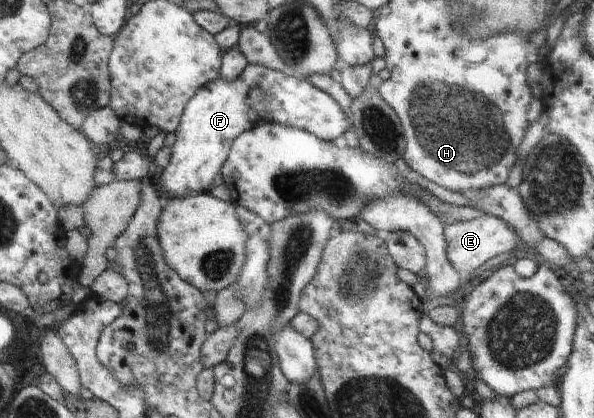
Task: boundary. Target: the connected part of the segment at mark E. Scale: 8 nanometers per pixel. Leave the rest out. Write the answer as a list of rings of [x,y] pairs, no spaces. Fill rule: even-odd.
[[[491,215],[445,225],[444,235],[448,242],[449,260],[459,272],[466,276],[494,256],[517,248],[518,244],[518,234],[505,221]]]

